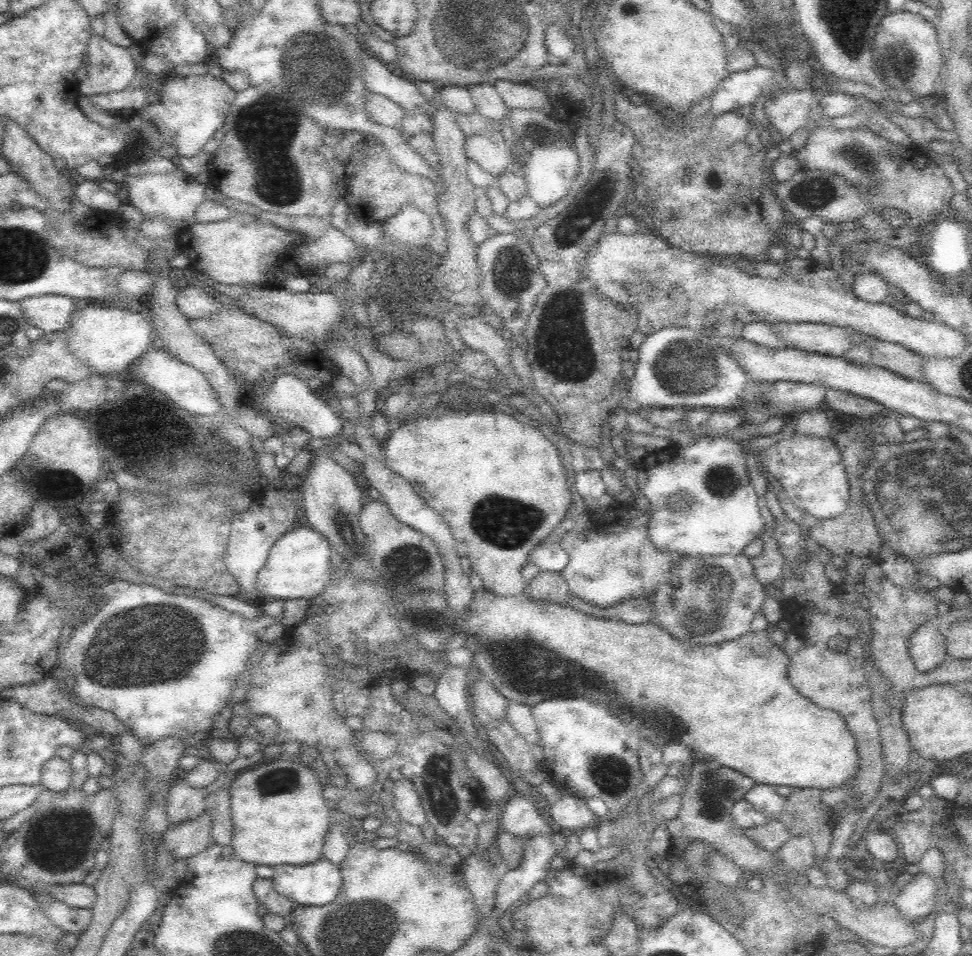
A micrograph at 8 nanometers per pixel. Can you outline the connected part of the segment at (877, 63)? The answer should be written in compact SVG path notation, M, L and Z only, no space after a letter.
M898 10L892 14L888 12L882 18L874 36L872 60L874 60L874 70L882 78L884 88L890 90L904 88L918 98L926 98L938 92L934 84L938 82L938 76L944 74L942 70L946 62L934 22L928 22L924 20L924 16L910 14L906 10Z

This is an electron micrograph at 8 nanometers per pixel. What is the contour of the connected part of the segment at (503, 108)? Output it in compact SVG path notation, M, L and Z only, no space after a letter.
M474 84L468 88L472 100L474 100L474 110L482 114L484 118L496 122L496 124L508 124L508 106L504 100L498 96L496 86L492 84Z

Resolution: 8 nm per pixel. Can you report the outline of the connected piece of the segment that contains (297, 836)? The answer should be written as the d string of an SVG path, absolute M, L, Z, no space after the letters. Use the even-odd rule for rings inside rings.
M270 760L238 774L230 786L232 814L232 850L242 862L306 866L324 856L324 838L330 830L330 806L324 796L318 774L302 762Z

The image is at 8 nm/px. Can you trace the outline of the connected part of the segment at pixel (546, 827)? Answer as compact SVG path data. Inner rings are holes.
M516 794L510 798L510 802L504 806L500 816L500 826L504 832L512 836L532 838L532 836L548 836L556 828L542 816L540 810L536 810L536 798L534 794Z

